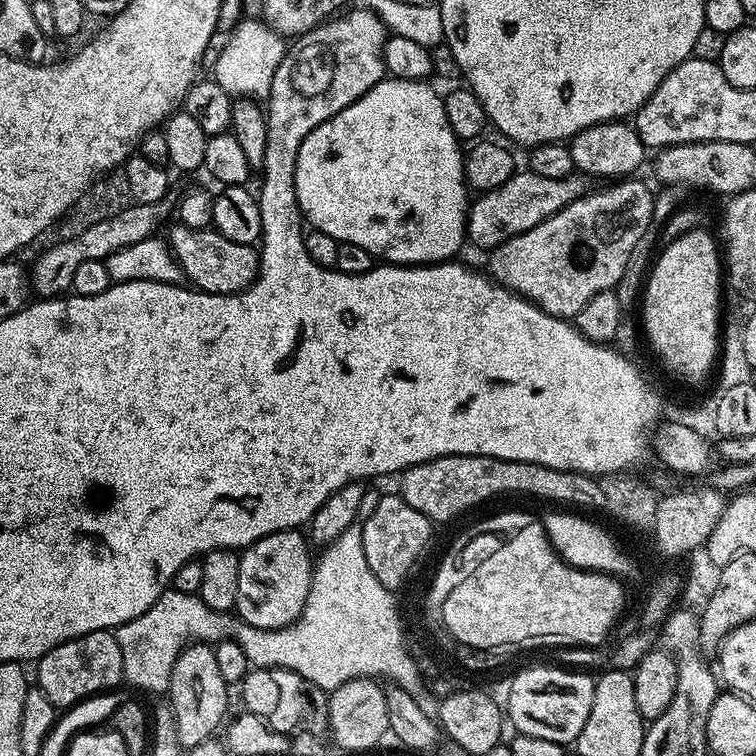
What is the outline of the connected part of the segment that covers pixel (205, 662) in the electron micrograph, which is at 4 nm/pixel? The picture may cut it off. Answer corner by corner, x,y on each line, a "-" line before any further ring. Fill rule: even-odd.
194,643
183,648
174,662
174,670
170,674
167,699
174,710
174,722
176,723
176,737
181,749
187,750
198,746
204,740
213,739
216,727
225,723
224,715
228,712
228,692
230,685
222,678
218,671
218,662
214,659
214,647
211,644

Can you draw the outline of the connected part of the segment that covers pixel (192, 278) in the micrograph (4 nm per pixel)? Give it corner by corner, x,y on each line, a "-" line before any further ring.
179,222
173,224
168,232
167,243
175,263
180,266
183,279
188,279
185,281
191,287
201,292
229,296
235,292
245,292
255,282
260,269
260,253
253,245
230,242
230,238
226,238
211,226
187,228

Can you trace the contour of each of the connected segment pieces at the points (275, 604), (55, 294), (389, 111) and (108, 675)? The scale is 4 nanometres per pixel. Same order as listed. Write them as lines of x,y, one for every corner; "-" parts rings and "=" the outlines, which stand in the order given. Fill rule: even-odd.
287,528
258,538
240,552
238,598
235,615
250,626
274,630
290,626
302,614
312,585
314,556
308,553
309,541
303,531
=
165,198
153,204
133,202
126,210
122,210
114,218
93,219
89,228
81,230
77,236
69,240
60,240
53,248
48,248
36,261
30,264
30,288
37,297
59,298
69,291
74,282
74,273
82,262
91,260
107,261
110,254
122,250
126,246
142,244
153,239
152,236
160,228
160,223
174,212
171,199
-
37,292
37,293
36,293
=
385,78
379,80
362,98
355,100
346,110
331,116
322,122
302,142
298,150
296,163
296,201
300,203
303,219
312,228
322,230
322,234
330,234
330,238
340,243
354,243
369,252
373,258
390,264
415,266
417,264
438,264
448,262
463,244
466,244
468,231
468,209
470,207
470,189
464,183
464,154
465,149
451,129
444,109
444,97
431,88
431,83
423,80
398,80
=
111,631
91,632
62,642
35,661
34,668
35,687
40,688
42,694
46,694
46,698
50,698
57,710
67,710
97,693
115,689
118,685
116,683
124,680
122,646
118,646

